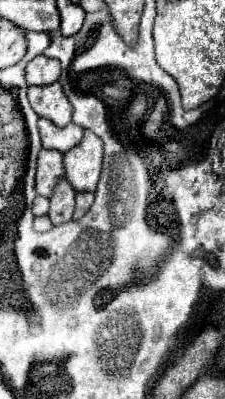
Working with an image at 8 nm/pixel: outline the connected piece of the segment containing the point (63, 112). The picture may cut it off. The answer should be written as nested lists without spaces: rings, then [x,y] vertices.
[[[58,82],[48,86],[30,86],[28,100],[40,118],[48,118],[62,128],[72,122],[72,104]]]

